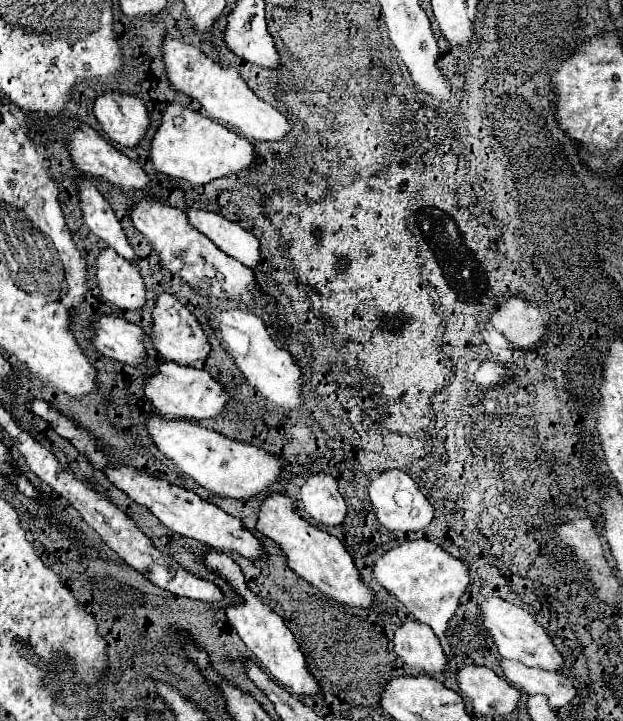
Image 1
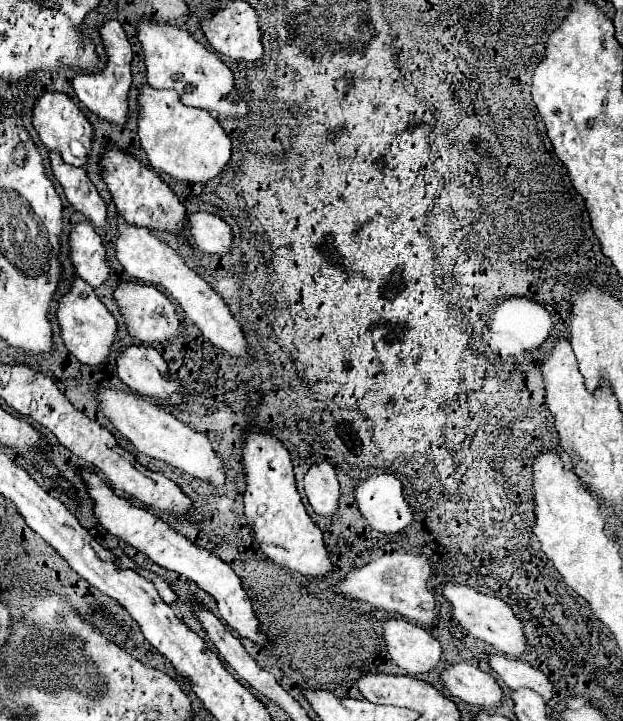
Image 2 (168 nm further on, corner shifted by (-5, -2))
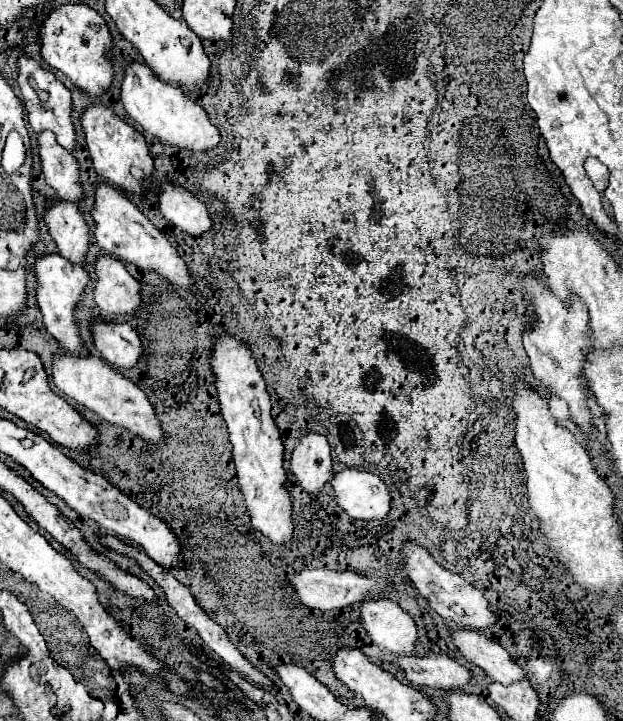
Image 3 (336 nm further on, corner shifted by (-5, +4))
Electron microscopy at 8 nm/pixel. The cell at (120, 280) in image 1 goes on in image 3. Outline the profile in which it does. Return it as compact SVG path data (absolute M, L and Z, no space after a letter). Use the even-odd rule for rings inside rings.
M60 197L48 199L44 211L44 223L50 237L58 245L58 253L70 263L84 263L88 251L88 225L78 211L76 203L64 201Z

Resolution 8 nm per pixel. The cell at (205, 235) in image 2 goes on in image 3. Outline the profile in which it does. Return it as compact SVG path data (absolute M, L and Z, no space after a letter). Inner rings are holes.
M164 181L158 193L158 207L164 219L190 235L202 235L212 227L206 205L184 187Z

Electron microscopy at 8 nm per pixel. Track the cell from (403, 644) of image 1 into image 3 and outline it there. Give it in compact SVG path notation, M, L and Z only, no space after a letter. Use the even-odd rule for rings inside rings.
M370 599L360 605L360 625L372 643L392 655L412 655L416 643L416 625L412 617L390 599Z

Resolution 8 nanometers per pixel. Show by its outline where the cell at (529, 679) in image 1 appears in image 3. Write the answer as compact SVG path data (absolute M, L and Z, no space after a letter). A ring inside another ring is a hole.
M450 629L450 637L464 659L484 669L484 673L490 675L494 681L512 685L514 681L524 679L524 671L510 659L506 649L484 633L470 629Z

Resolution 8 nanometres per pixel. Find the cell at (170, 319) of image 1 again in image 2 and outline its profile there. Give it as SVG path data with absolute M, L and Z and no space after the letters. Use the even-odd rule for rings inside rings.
M122 283L116 291L114 291L114 299L120 307L120 313L126 319L128 325L128 333L132 337L136 337L140 343L144 345L152 345L158 343L160 347L164 347L168 341L176 339L182 333L182 321L176 317L176 309L174 303L170 301L170 297L166 297L160 289L152 287L152 285L140 285L140 283Z

